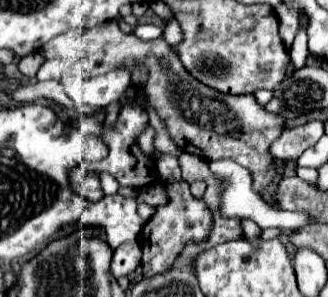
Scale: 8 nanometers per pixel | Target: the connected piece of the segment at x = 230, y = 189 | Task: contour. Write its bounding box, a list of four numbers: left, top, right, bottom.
[207,159,309,231]

